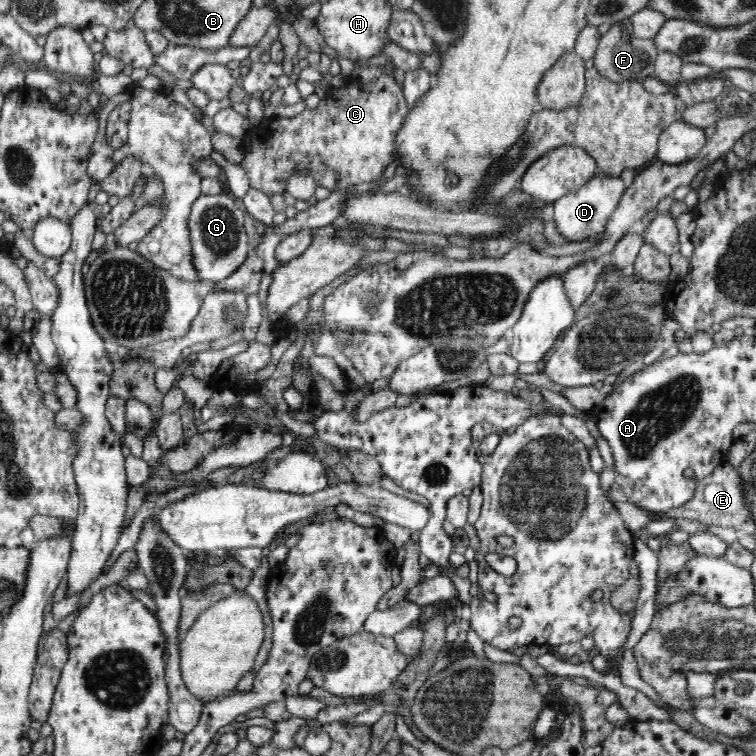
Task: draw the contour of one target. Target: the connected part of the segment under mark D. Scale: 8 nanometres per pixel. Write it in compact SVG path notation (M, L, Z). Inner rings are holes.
M604 174L594 175L584 186L555 200L552 203L553 220L558 233L566 238L568 244L581 242L590 237L600 237L603 233L606 233L606 222L612 216L612 212L616 210L626 187L621 177Z

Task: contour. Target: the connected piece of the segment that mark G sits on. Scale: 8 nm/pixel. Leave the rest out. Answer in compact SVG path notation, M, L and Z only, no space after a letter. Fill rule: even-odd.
M202 193L191 206L189 230L192 263L199 282L218 283L234 274L246 262L250 244L244 230L244 210L231 194Z

